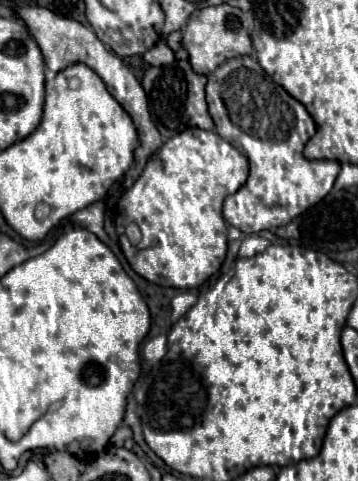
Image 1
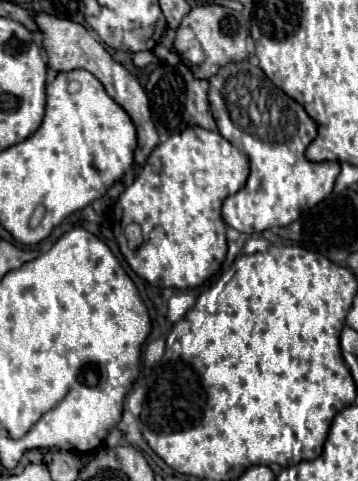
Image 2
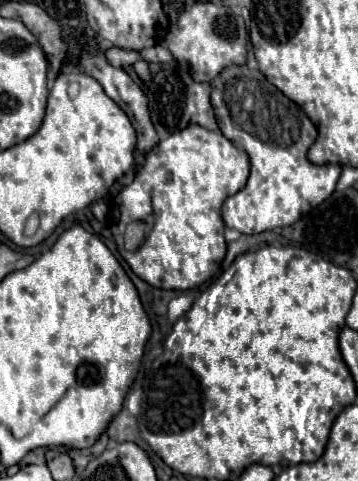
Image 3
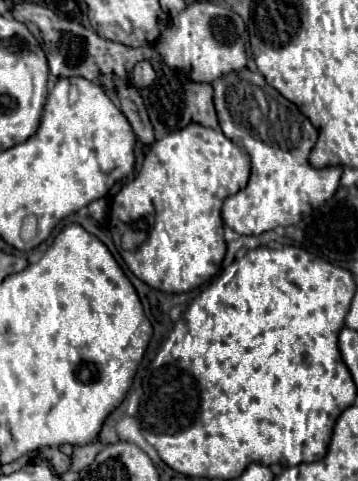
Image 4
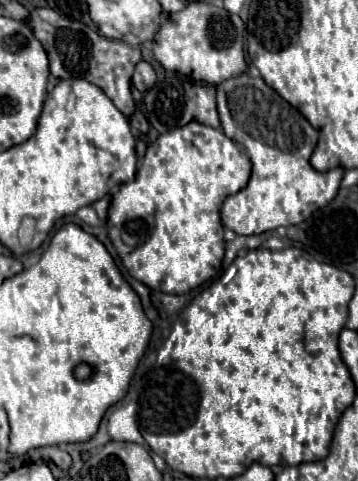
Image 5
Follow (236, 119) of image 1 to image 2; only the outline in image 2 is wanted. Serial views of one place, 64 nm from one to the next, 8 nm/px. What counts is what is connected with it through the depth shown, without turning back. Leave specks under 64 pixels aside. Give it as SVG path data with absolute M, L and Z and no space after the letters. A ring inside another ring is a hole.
M244 60L222 68L210 78L208 100L220 134L250 158L246 186L222 204L222 218L228 226L244 234L288 226L300 218L303 210L313 208L332 192L340 164L314 162L312 166L304 158L304 150L316 138L316 122L296 100L276 88L258 66Z

